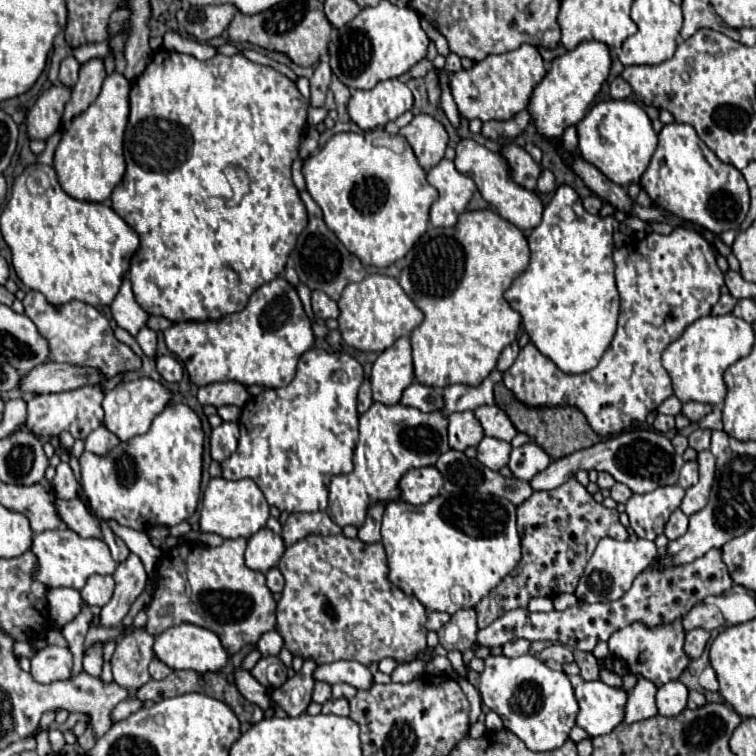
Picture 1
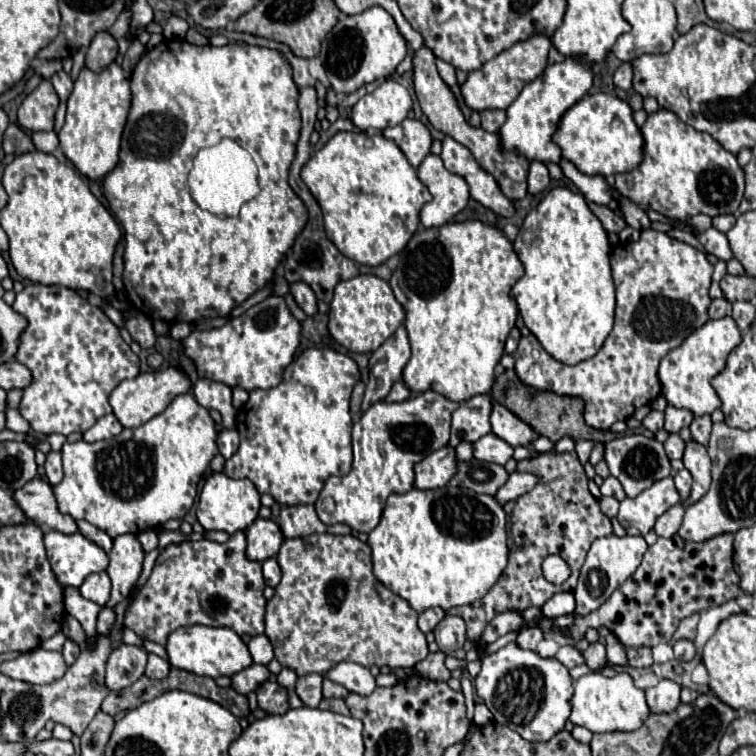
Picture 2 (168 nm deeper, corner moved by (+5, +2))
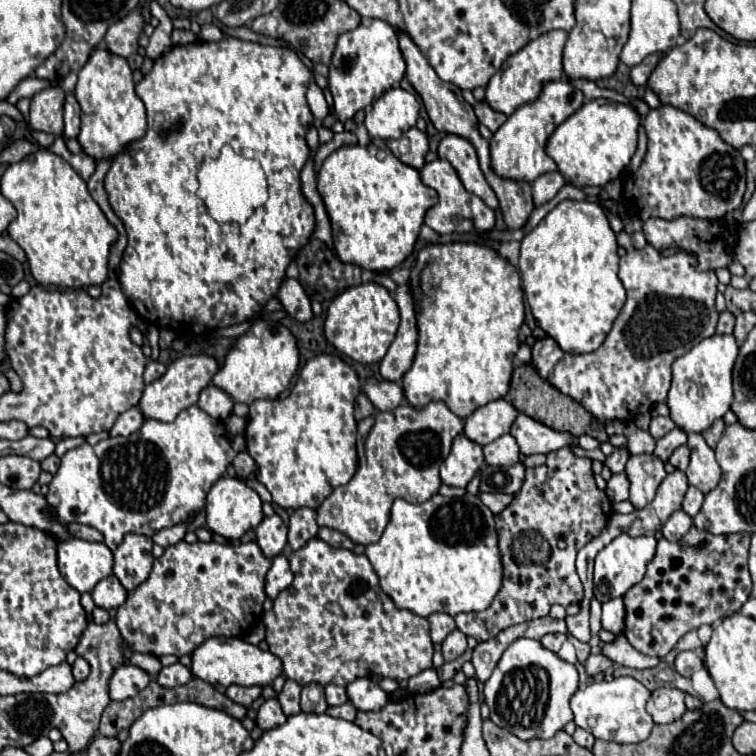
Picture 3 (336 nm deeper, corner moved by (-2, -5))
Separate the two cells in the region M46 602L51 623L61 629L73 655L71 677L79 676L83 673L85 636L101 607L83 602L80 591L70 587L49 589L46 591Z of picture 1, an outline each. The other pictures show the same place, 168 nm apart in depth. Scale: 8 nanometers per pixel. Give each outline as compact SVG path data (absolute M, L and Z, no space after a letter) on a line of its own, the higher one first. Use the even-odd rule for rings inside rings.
M58 587L58 589L46 591L46 602L51 623L61 629L61 626L70 622L80 613L83 600L79 590Z
M87 602L81 605L80 613L70 622L61 626L61 632L66 638L70 653L73 655L73 668L71 677L83 673L83 656L85 656L84 640L88 629L93 625L93 620L98 617L101 607L91 606Z

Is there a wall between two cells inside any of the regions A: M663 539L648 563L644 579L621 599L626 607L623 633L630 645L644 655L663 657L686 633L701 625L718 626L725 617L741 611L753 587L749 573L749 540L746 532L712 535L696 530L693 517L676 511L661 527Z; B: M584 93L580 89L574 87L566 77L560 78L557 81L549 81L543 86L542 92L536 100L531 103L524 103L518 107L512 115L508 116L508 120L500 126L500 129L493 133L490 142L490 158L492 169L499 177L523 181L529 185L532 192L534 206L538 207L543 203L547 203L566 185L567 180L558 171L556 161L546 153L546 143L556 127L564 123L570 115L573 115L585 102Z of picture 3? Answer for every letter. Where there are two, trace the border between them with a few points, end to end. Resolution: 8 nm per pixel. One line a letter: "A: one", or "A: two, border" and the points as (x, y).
A: two, border (692, 525), (685, 534), (675, 541), (668, 541), (663, 538)
B: two, border (557, 171), (544, 172), (529, 185)

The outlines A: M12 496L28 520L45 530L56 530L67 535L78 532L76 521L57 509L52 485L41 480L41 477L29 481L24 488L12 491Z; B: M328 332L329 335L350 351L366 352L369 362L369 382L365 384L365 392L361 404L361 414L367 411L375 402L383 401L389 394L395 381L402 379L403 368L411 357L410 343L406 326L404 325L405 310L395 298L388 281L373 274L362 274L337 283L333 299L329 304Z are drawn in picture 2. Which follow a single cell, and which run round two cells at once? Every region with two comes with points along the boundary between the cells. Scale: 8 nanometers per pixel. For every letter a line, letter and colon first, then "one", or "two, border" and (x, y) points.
A: one
B: two, border (403, 323), (372, 352), (367, 354)

